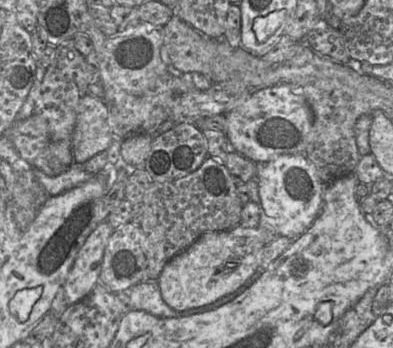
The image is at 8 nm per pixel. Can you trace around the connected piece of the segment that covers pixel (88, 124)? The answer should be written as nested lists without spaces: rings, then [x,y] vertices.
[[[91,95],[84,96],[78,106],[72,136],[74,163],[82,165],[95,155],[107,151],[113,141],[110,114],[105,101]]]

